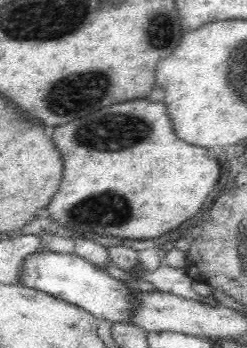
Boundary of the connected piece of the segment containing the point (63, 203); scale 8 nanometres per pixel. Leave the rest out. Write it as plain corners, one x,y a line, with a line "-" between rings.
137,99
137,101
123,101
123,103
117,103
113,107
99,109
93,115
87,115
83,119
77,119
73,123
67,123
67,125
57,127
53,131
53,143
61,151
65,171
62,173
63,181
61,181
61,187
59,187
59,191
55,192
48,205
50,218
56,221
59,226
75,229
75,232
82,233
86,236
100,234
123,239
155,239
155,237
173,230
175,227
179,227
183,221
192,219
196,213
199,213
199,209
203,207
203,203
209,197
209,193
215,189
215,185
219,181
220,171
219,163
217,163
219,157
215,157
213,149
191,145
189,142
179,139
174,132
171,118
168,116
167,107
165,107
163,101
153,103
153,101

